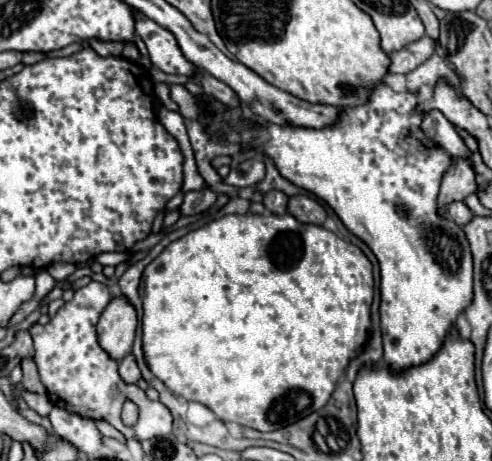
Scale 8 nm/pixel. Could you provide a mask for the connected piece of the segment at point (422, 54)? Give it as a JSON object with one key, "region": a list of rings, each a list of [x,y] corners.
{"region":[[[422,37],[416,43],[410,43],[408,47],[390,53],[390,73],[410,73],[418,65],[422,65],[432,53],[436,51],[436,39],[432,37]]]}

